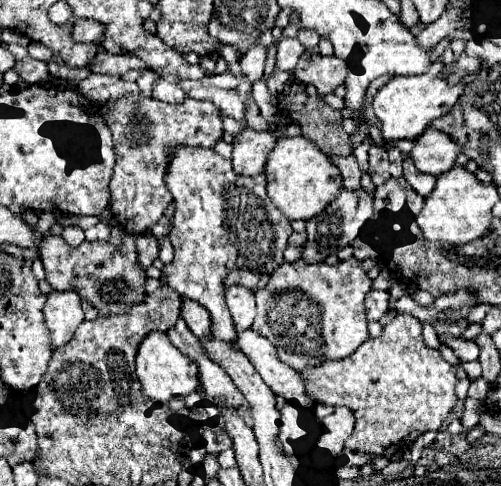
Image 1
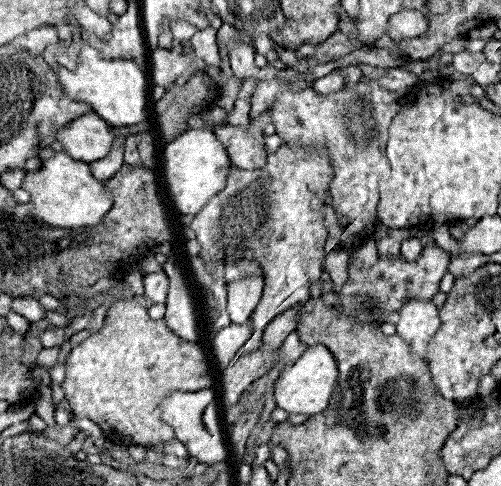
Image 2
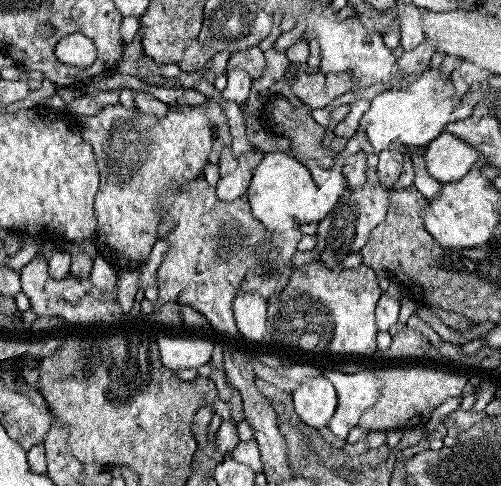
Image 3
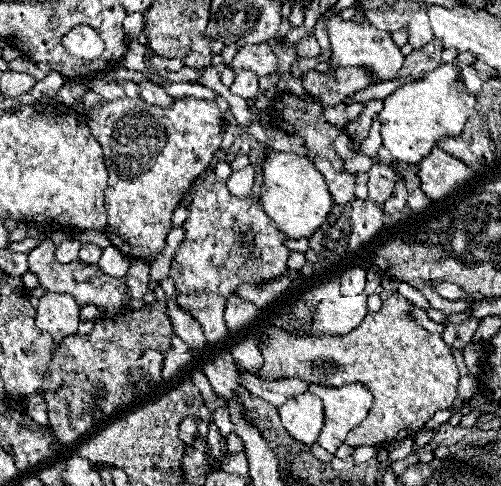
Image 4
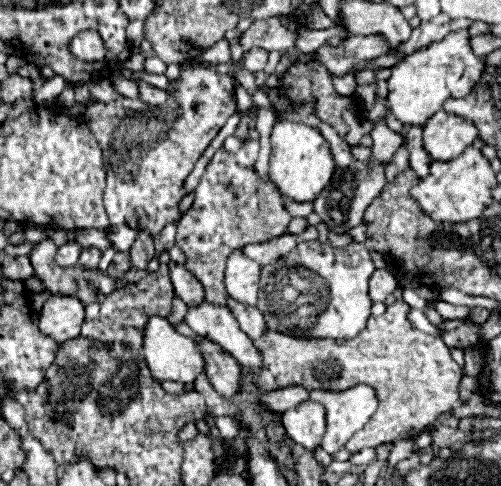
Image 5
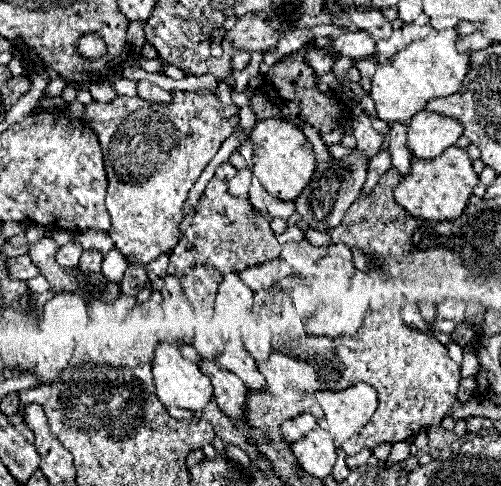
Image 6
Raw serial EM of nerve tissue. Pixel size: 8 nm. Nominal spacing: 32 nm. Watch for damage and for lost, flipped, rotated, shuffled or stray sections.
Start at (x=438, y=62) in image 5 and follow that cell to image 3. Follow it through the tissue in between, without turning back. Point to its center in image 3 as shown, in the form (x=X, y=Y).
(x=397, y=120)

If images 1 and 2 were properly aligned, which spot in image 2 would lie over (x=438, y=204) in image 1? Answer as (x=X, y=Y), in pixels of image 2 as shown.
(x=85, y=190)

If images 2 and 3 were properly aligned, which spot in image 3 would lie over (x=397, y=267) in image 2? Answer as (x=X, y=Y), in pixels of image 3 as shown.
(x=72, y=285)

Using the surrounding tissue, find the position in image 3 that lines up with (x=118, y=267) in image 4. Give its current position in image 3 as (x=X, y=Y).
(x=107, y=282)

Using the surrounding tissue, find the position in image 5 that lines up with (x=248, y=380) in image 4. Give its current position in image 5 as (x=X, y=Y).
(x=252, y=387)

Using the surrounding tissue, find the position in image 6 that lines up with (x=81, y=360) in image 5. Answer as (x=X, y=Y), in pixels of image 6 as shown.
(x=99, y=359)

